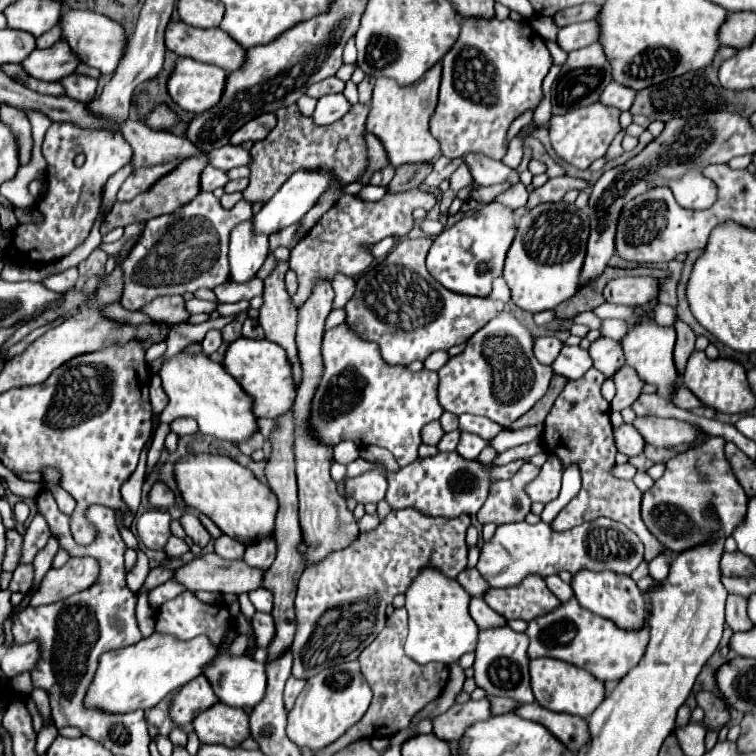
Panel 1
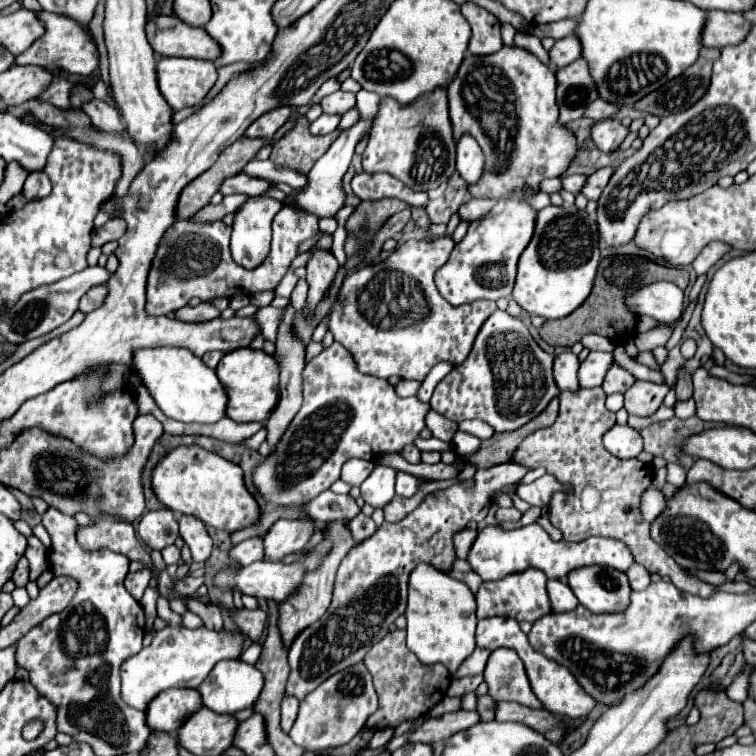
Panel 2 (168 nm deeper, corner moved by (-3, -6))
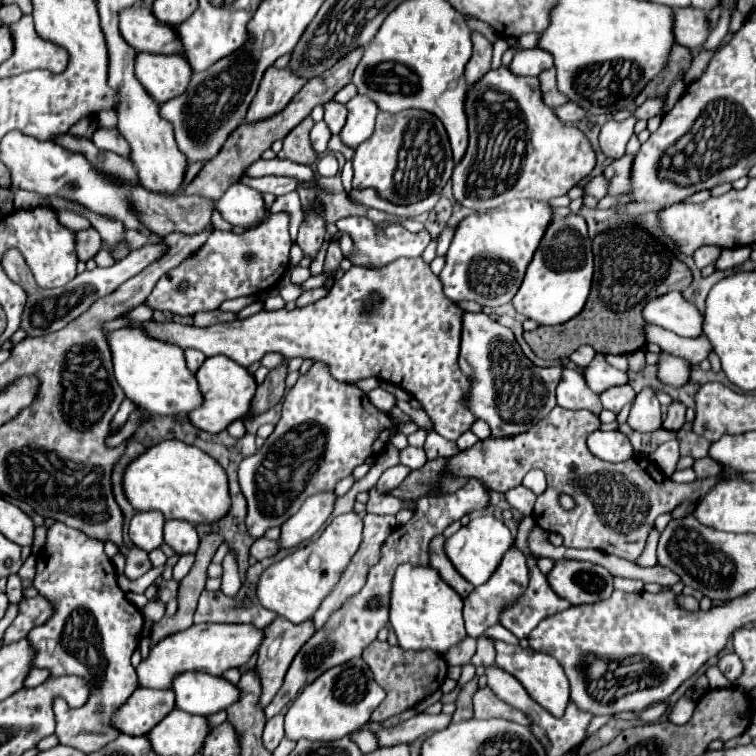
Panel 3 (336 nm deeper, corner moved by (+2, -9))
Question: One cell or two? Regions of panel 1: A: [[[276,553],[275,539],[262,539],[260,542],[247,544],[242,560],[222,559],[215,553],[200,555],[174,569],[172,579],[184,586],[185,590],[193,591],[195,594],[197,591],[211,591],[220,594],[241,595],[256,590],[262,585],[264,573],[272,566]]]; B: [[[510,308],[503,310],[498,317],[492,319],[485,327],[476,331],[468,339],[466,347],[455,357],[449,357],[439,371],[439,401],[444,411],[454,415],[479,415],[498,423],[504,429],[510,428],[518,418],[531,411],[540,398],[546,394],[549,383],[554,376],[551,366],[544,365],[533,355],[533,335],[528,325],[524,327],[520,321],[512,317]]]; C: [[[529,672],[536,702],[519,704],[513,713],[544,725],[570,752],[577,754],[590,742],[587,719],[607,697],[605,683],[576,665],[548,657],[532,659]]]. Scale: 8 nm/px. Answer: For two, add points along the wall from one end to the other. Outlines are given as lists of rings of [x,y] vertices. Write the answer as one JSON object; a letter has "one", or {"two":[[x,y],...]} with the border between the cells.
{"A":{"two":[[241,560],[250,566],[255,566],[265,571]]},"B":"one","C":{"two":[[536,702],[550,710],[576,714],[586,720]]}}

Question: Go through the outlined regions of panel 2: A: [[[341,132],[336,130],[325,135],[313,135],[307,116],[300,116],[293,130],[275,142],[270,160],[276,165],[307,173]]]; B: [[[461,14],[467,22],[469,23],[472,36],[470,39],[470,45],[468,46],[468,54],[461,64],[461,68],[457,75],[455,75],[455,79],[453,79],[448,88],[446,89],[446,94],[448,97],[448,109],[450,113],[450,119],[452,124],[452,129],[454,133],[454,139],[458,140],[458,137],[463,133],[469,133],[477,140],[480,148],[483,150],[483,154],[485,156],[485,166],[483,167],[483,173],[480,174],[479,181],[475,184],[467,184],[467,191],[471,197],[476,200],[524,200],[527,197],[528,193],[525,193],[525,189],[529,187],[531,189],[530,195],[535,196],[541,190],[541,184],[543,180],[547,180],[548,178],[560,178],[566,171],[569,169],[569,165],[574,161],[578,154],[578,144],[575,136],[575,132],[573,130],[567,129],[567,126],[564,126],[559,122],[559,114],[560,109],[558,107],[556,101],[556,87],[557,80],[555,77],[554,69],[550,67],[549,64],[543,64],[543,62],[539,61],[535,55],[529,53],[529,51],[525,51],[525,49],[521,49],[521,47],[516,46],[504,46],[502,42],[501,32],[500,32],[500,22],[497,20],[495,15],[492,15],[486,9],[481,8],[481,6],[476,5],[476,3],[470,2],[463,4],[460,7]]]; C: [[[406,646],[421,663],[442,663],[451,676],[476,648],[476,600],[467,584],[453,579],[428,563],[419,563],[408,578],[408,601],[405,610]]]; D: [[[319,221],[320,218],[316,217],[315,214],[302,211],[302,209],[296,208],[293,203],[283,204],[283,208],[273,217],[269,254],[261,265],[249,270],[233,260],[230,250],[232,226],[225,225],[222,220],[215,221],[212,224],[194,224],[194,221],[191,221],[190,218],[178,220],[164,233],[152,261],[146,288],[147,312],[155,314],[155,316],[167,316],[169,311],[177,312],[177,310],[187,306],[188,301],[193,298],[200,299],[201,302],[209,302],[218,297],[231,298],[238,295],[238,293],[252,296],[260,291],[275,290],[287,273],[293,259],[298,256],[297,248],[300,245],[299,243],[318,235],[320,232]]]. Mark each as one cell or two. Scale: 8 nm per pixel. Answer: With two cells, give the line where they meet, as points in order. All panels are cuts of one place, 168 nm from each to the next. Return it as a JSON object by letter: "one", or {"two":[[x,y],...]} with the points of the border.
{"A":"one","B":{"two":[[503,47],[491,54],[481,56],[468,54]]},"C":"one","D":"one"}

